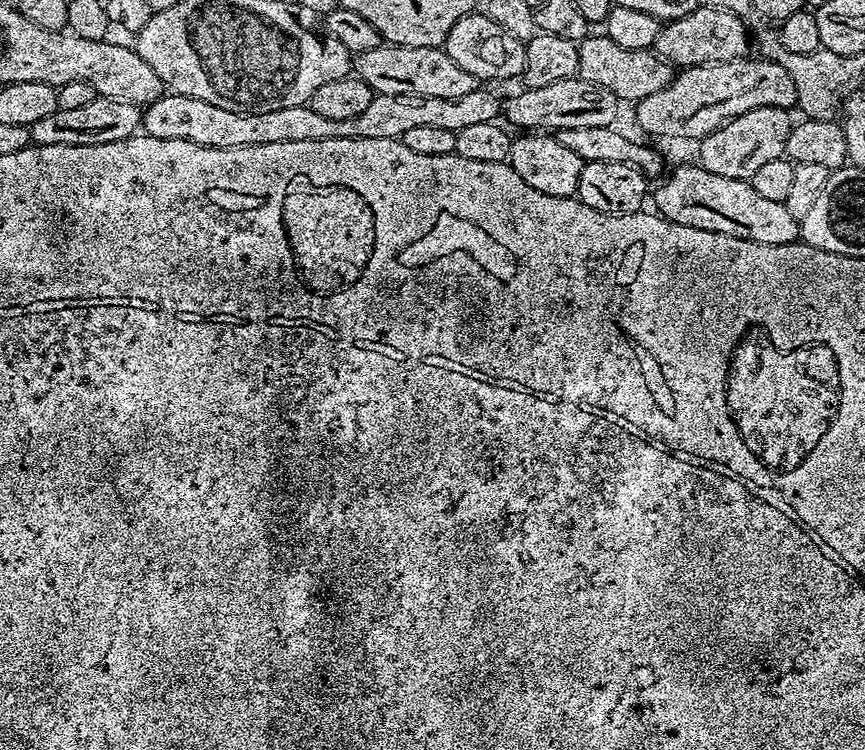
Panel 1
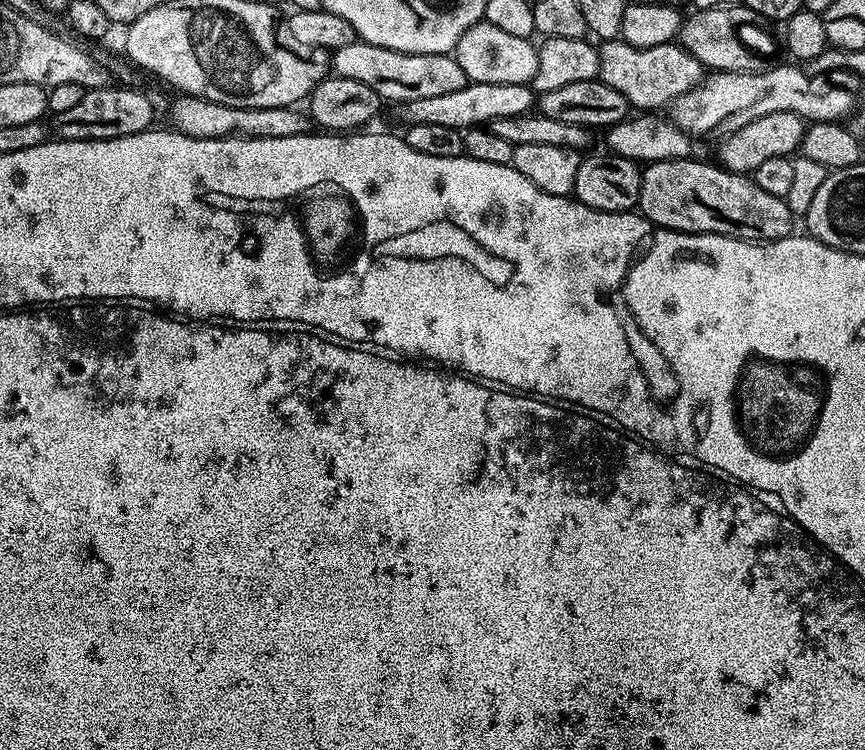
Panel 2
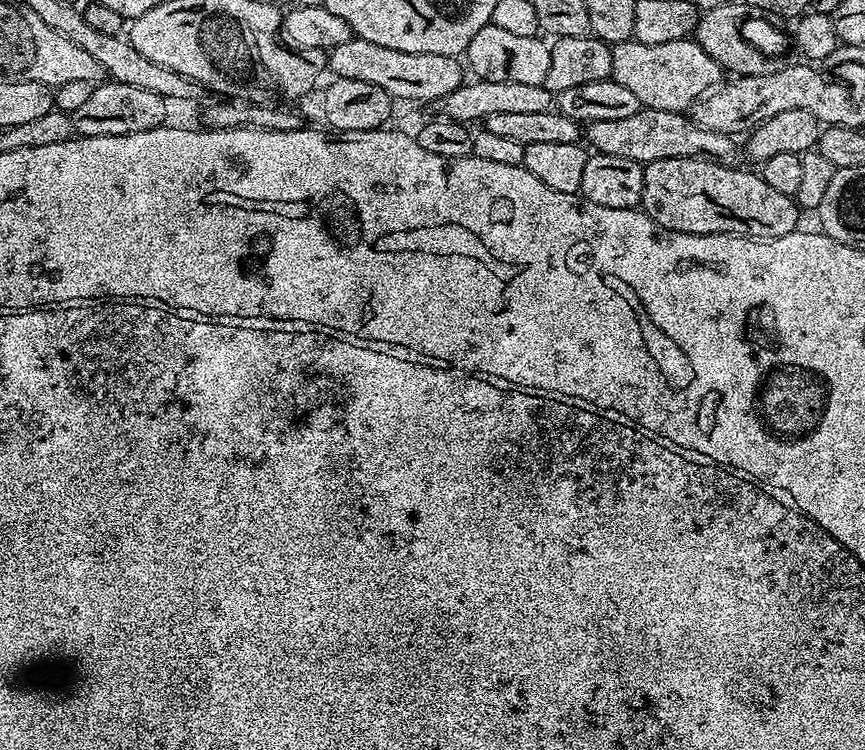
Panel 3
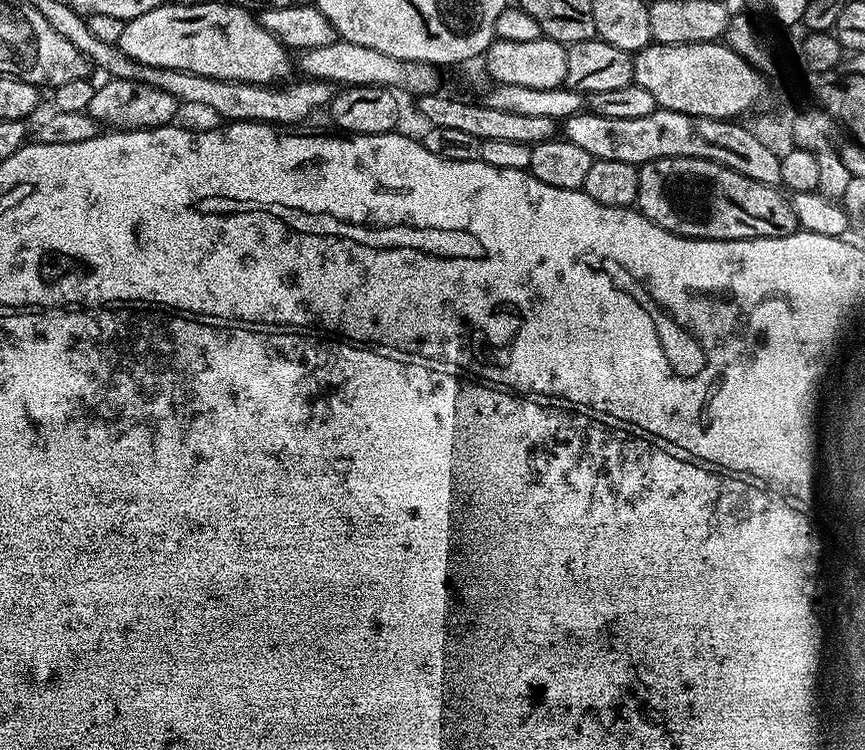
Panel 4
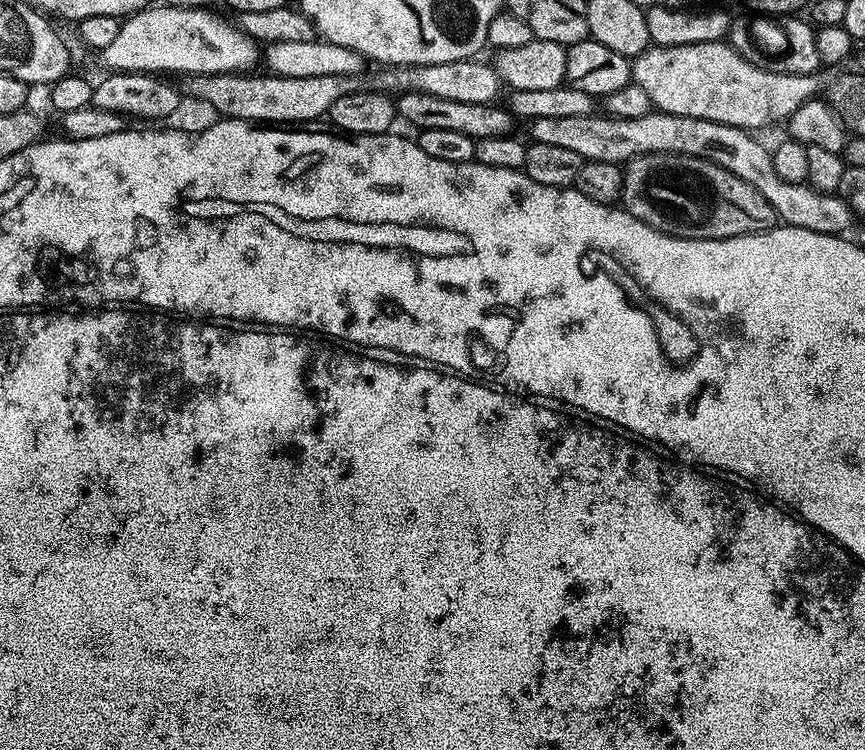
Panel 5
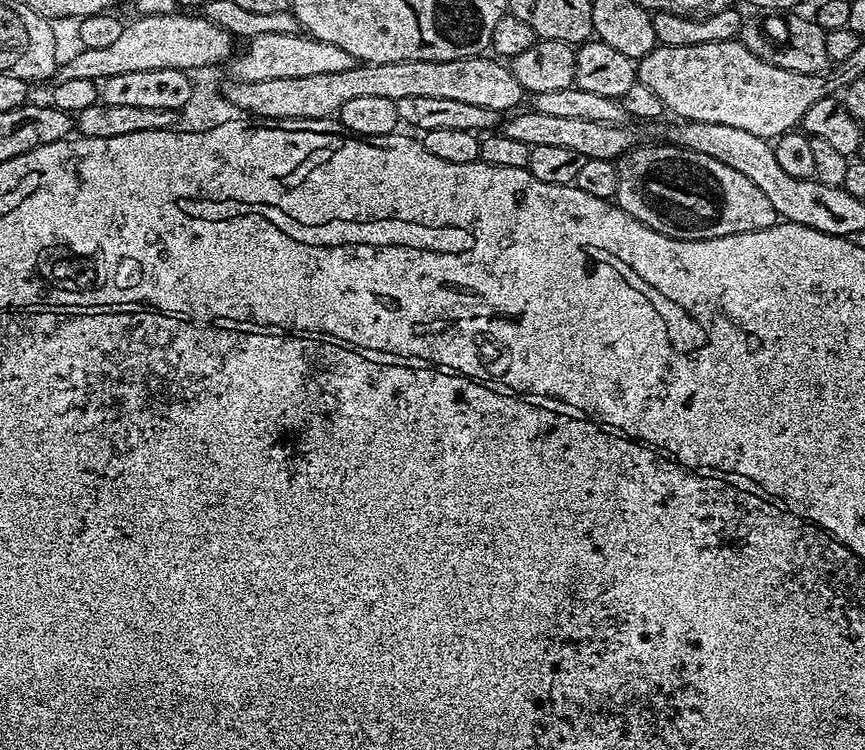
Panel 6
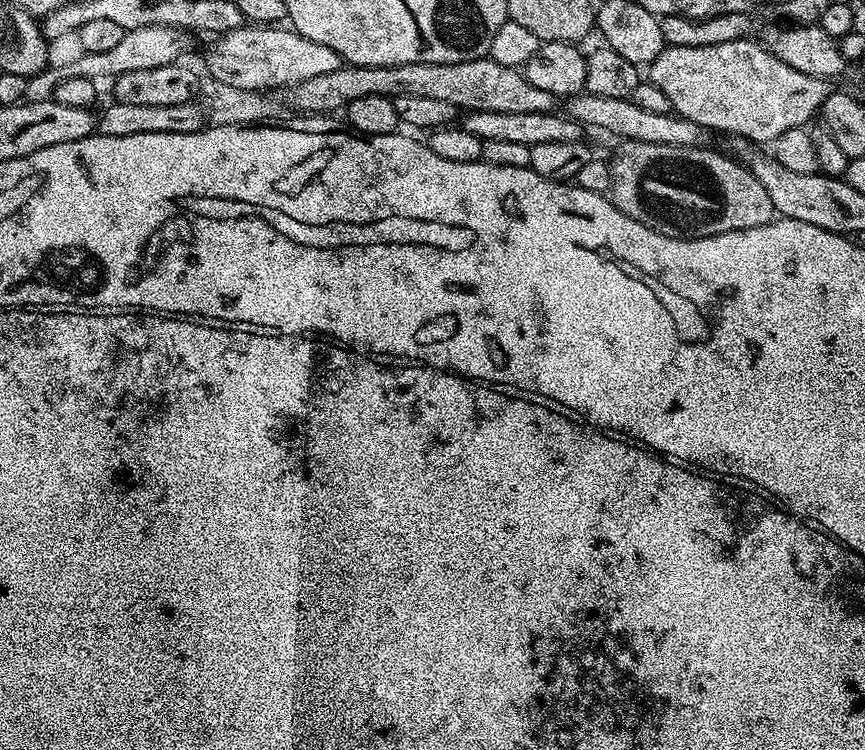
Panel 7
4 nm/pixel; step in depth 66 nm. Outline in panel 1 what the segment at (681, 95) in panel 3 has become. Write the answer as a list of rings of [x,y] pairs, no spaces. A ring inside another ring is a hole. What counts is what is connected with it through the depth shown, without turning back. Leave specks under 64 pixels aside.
[[[589,34],[579,41],[580,71],[579,79],[594,82],[594,86],[606,86],[610,94],[614,94],[622,102],[635,102],[642,98],[650,98],[650,94],[658,94],[672,81],[673,65],[651,50],[625,50],[618,46],[607,34]]]

